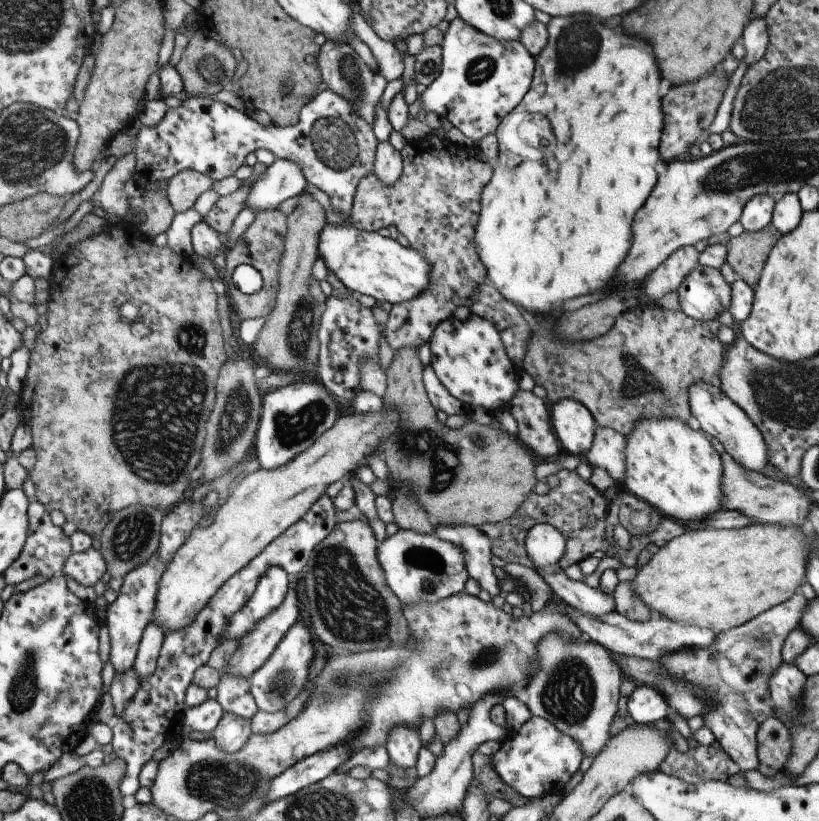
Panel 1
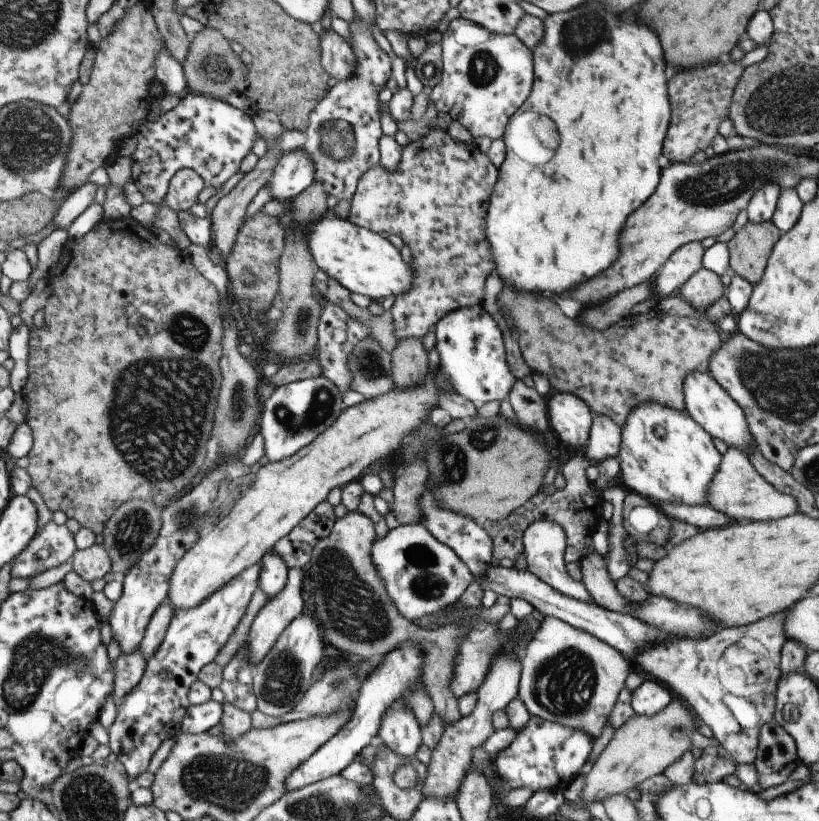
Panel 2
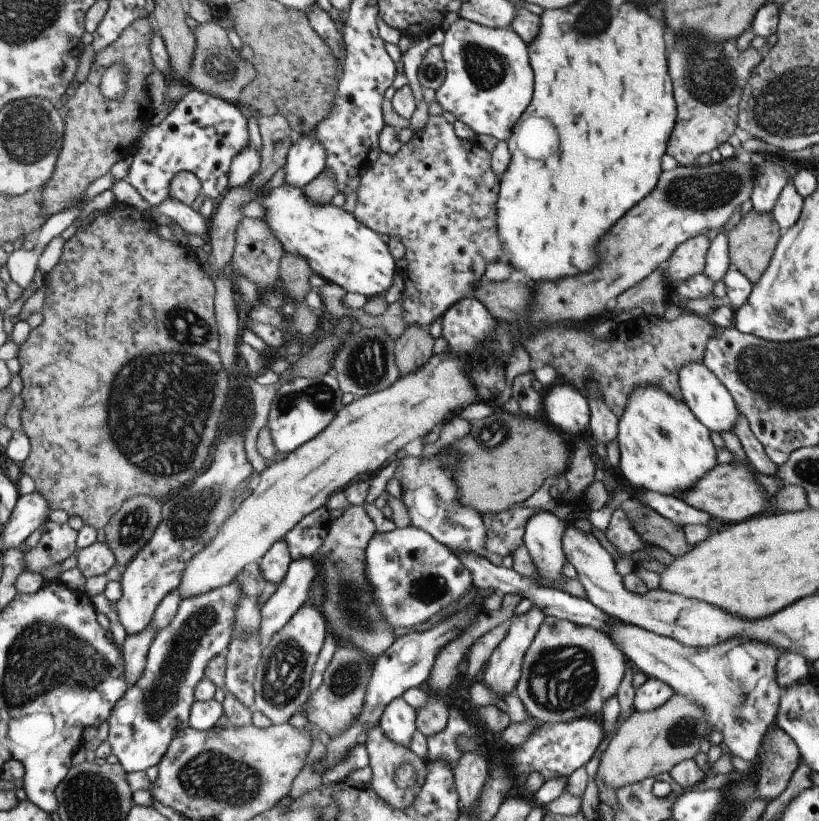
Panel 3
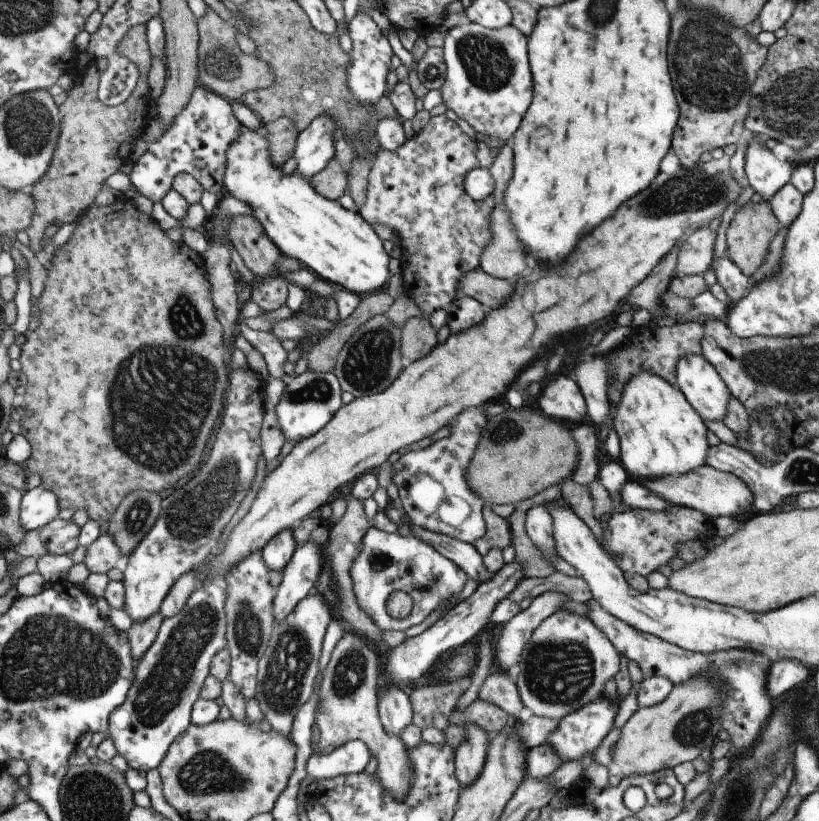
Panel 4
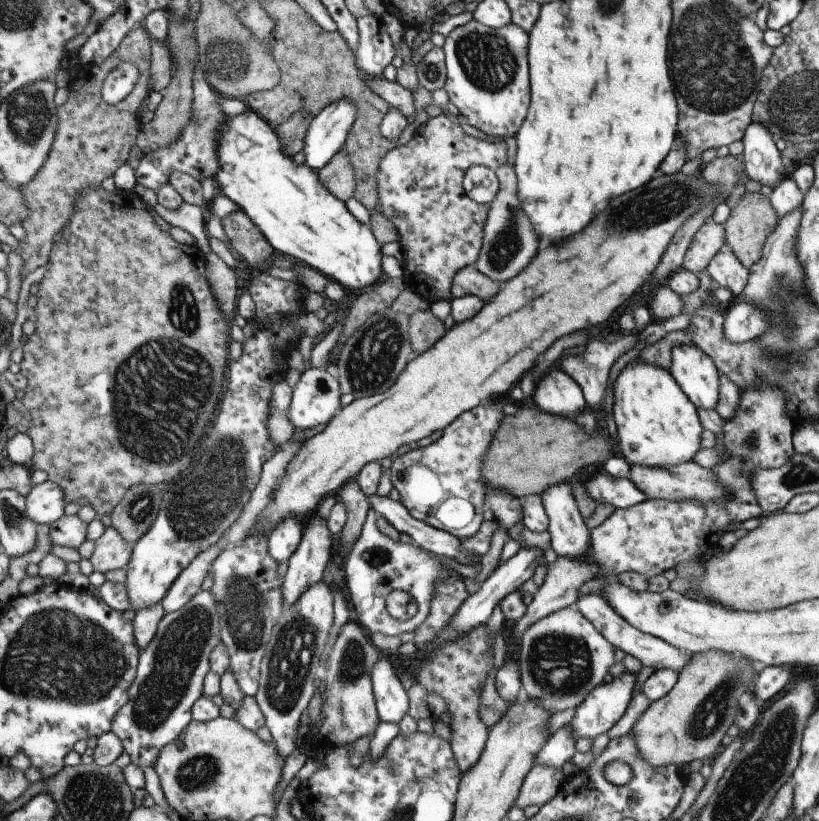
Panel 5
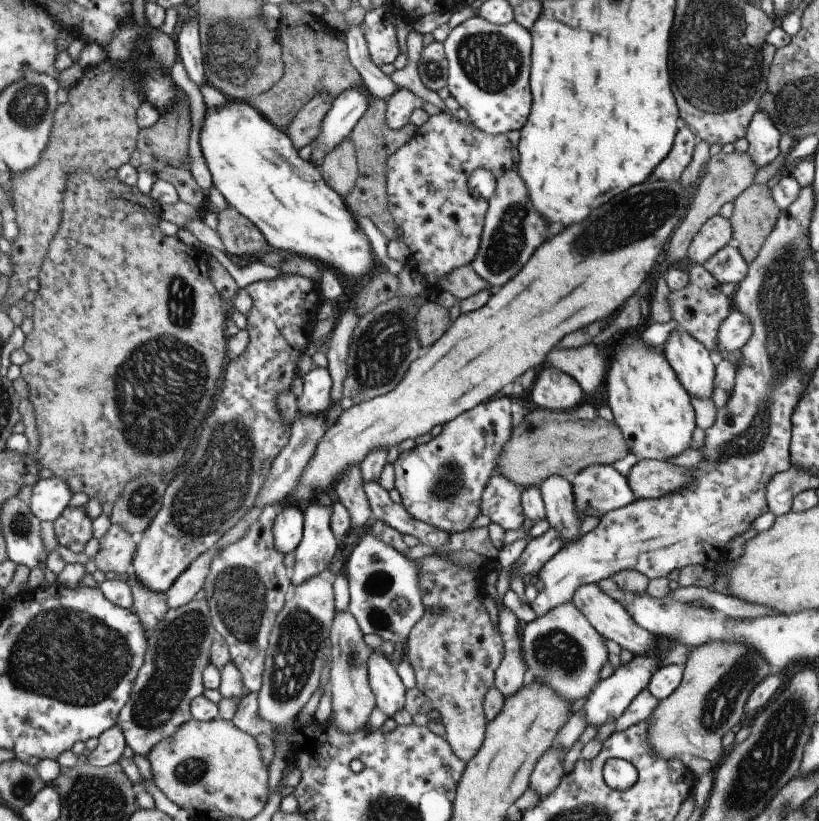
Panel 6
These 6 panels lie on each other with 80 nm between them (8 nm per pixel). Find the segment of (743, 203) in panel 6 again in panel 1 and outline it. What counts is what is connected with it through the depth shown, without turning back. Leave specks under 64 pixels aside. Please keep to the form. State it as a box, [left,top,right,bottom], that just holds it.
[726,223,780,290]

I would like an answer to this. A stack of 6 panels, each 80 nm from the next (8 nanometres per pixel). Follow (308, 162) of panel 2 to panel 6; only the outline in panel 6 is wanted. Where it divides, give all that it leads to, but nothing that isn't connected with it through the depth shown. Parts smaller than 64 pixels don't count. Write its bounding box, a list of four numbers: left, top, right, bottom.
[310,88,365,164]

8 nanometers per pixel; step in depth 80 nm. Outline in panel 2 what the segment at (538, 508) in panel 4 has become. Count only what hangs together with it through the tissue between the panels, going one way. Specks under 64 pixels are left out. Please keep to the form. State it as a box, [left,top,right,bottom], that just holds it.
[522,518,593,603]

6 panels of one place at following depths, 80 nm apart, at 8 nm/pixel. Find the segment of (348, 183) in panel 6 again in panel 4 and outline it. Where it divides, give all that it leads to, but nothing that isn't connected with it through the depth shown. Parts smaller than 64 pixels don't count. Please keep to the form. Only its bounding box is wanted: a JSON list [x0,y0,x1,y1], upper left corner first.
[310,157,348,201]

